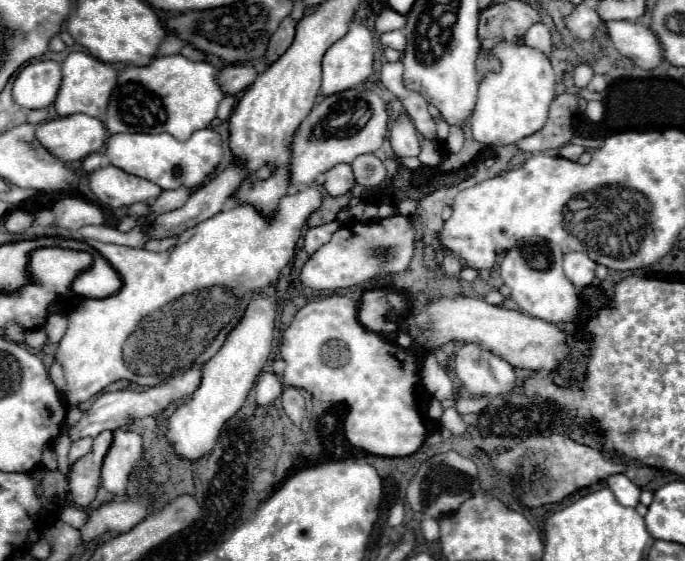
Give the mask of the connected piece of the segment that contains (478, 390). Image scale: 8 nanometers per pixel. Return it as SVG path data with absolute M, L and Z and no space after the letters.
M465 343L457 351L455 377L473 397L507 395L521 387L515 367L511 367L503 357L493 355L475 343Z

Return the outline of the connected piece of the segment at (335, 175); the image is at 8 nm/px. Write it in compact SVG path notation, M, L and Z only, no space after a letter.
M335 165L333 169L329 169L329 173L325 173L325 191L331 197L341 197L345 193L349 193L357 183L353 179L353 171L349 165Z

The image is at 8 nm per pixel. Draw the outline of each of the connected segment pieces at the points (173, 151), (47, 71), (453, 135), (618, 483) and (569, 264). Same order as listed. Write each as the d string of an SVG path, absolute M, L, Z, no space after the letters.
M199 129L187 141L177 141L169 133L147 135L147 133L117 133L109 135L105 143L105 155L109 163L123 169L125 173L143 177L161 189L179 189L179 187L199 187L211 171L223 159L221 135L215 129Z
M55 61L29 63L13 83L13 101L23 109L43 109L55 101L61 85L61 65Z
M451 127L449 139L447 139L447 151L449 153L459 153L463 147L463 131L459 127Z
M611 475L607 479L607 487L615 493L615 497L617 497L617 501L621 505L625 505L625 507L637 507L641 489L633 481L629 481L629 477L625 477L625 475Z
M583 251L567 253L567 255L563 257L565 275L567 275L569 281L573 281L573 285L577 285L577 287L587 287L587 285L591 285L591 281L595 279L595 267L597 267L597 263L591 261Z

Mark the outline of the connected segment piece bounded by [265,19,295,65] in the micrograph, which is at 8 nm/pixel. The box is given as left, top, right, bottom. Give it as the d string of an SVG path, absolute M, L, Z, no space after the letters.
M283 19L279 29L273 33L273 37L267 45L265 63L271 65L273 61L277 61L289 49L289 45L293 43L293 37L295 37L295 23L291 19Z

